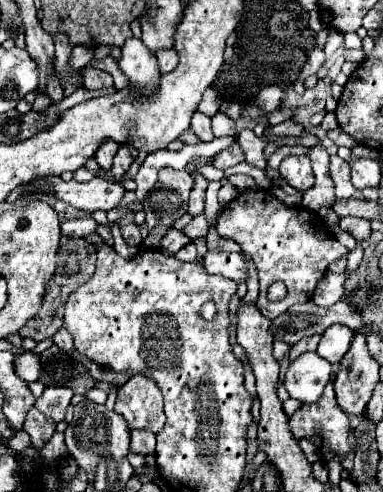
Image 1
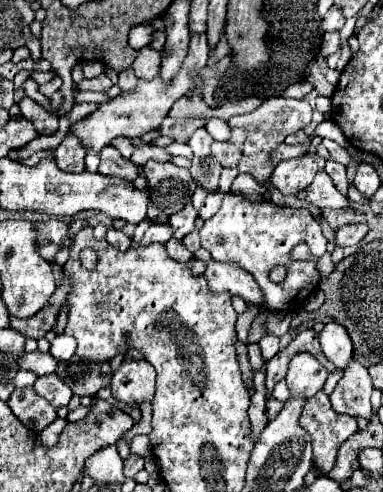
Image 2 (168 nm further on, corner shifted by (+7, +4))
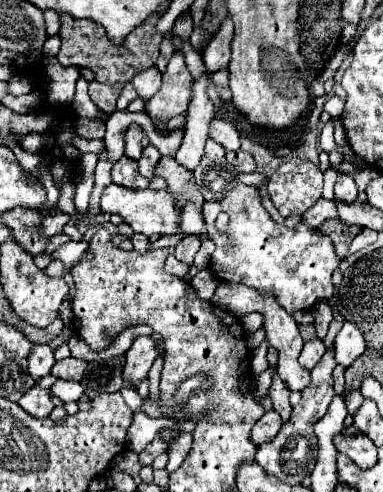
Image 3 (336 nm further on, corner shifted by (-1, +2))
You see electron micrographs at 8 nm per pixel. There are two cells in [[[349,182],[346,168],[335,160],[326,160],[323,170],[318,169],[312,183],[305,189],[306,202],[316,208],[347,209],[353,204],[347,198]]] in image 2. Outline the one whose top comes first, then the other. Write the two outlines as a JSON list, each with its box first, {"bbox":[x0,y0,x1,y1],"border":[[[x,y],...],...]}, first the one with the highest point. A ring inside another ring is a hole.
[{"bbox":[323,160,349,196],"border":[[[326,160],[325,166],[323,168],[325,173],[334,181],[334,186],[338,189],[340,194],[346,196],[348,193],[349,182],[347,178],[346,168],[343,164],[335,162],[335,160]]]},{"bbox":[305,169,353,210],"border":[[[318,169],[312,183],[305,189],[306,202],[314,204],[316,208],[323,210],[324,208],[332,209],[347,209],[351,208],[353,204],[351,200],[340,194],[334,181],[325,173],[325,170]]]}]

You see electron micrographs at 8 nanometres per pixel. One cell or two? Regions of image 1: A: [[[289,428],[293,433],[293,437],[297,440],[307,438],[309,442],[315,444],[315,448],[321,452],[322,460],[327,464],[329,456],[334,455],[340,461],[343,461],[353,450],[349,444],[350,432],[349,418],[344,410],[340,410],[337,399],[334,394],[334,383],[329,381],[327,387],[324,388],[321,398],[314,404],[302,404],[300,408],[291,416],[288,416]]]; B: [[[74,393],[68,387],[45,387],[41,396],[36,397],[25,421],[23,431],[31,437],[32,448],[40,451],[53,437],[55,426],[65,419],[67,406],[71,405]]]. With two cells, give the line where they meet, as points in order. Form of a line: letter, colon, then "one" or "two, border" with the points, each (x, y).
A: one
B: two, border (33, 407), (42, 411), (56, 423)

